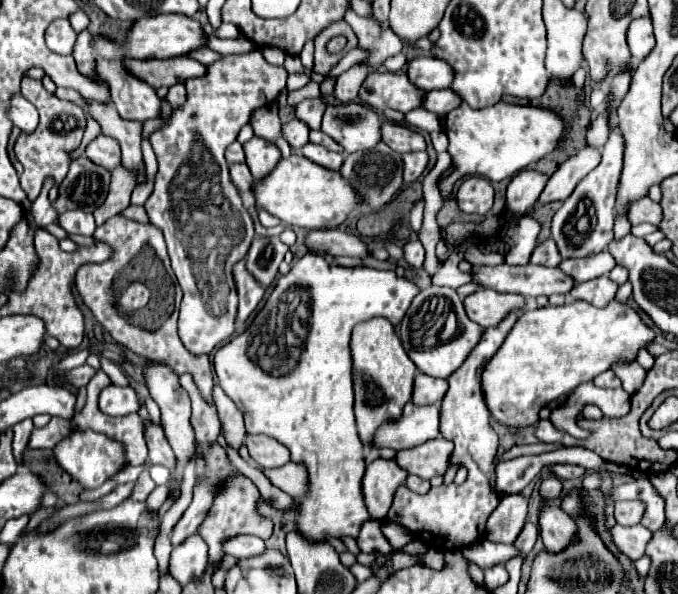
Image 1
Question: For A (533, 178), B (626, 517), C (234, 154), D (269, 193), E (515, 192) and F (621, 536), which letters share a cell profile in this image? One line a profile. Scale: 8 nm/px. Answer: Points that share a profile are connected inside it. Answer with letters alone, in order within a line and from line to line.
A E
B
C
D
F

